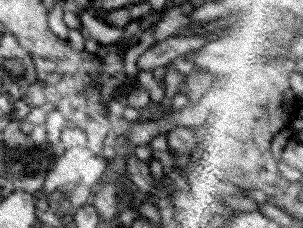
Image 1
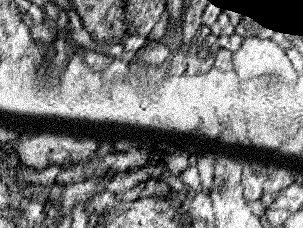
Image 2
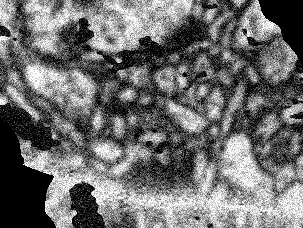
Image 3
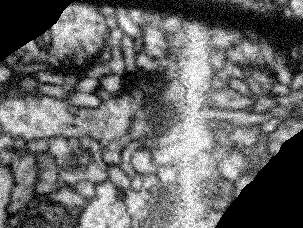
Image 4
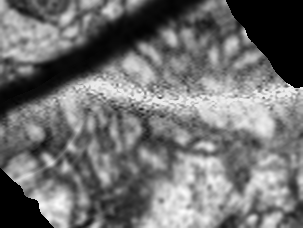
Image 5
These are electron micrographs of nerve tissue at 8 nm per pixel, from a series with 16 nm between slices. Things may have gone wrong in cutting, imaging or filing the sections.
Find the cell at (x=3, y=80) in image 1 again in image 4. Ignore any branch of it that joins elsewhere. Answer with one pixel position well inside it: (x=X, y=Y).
(x=77, y=158)

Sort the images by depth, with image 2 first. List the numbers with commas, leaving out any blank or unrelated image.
2, 5, 3, 4, 1

